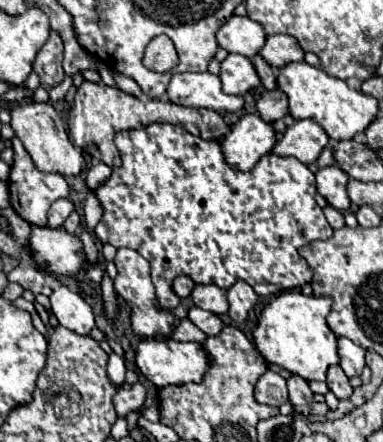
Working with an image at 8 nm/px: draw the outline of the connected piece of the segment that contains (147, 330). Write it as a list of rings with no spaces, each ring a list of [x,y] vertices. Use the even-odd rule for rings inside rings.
[[[120,248],[114,264],[118,268],[118,276],[114,280],[114,288],[116,294],[122,296],[128,304],[132,304],[132,328],[138,336],[142,338],[152,338],[156,334],[168,334],[170,326],[174,322],[174,314],[168,310],[160,310],[156,304],[156,294],[154,294],[154,286],[150,282],[150,264],[148,260],[144,260],[136,250],[132,248]]]

